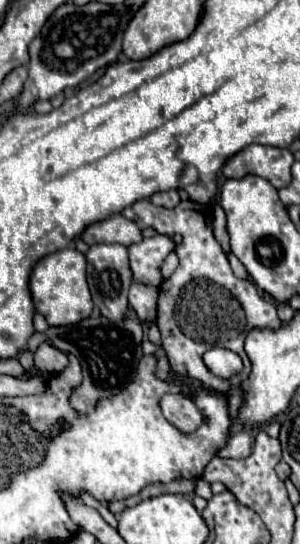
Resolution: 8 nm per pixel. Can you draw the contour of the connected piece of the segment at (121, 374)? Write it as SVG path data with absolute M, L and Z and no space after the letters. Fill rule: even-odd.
M89 316L87 320L81 320L73 326L57 326L45 332L35 332L29 338L29 350L35 352L41 342L49 340L57 350L77 356L83 368L83 382L77 388L73 388L71 406L77 412L91 412L95 410L99 400L111 398L119 394L127 384L131 384L131 380L135 378L135 368L143 356L141 338L143 326L139 320L125 316L123 320L113 322L105 316Z

